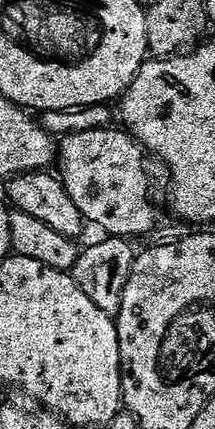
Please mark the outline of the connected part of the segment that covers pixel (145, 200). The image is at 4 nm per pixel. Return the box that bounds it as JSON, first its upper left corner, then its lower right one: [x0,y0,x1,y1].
[59,126,167,238]

